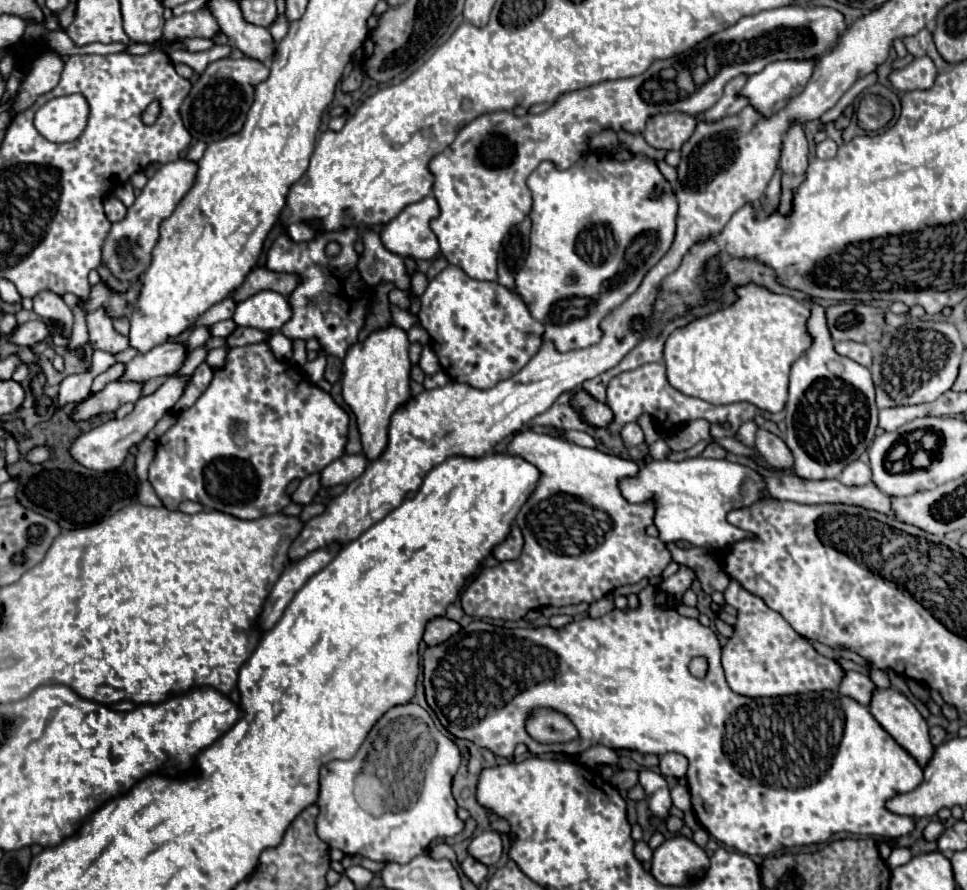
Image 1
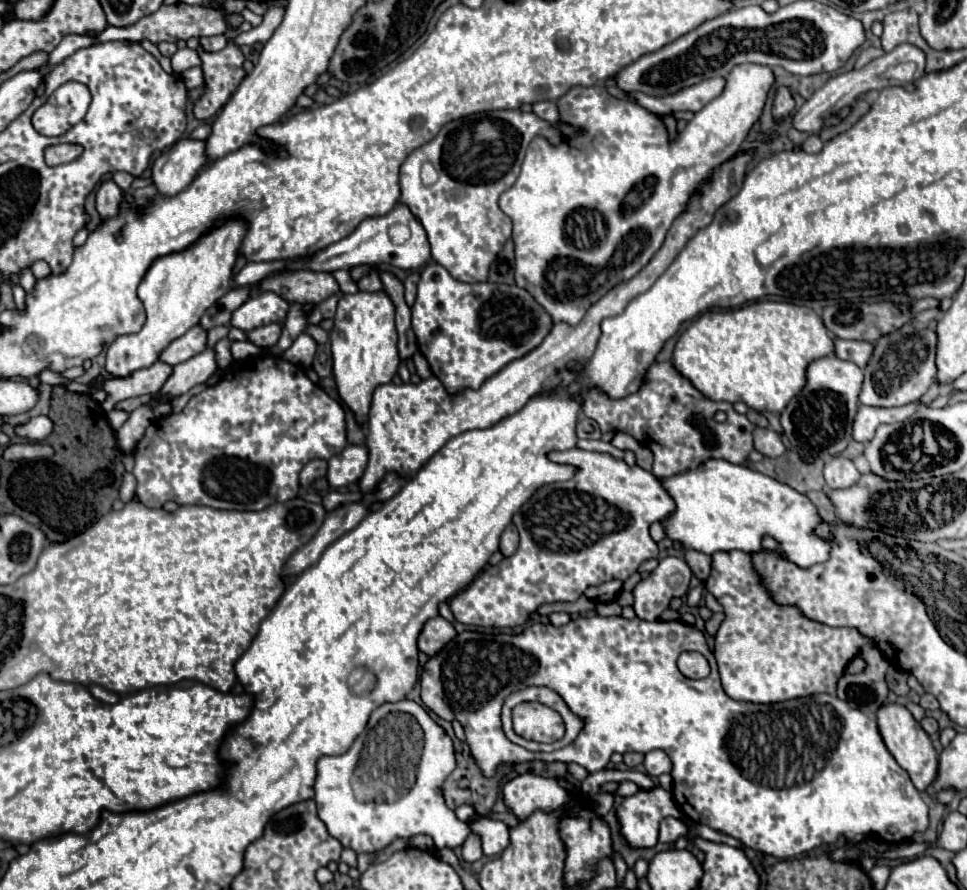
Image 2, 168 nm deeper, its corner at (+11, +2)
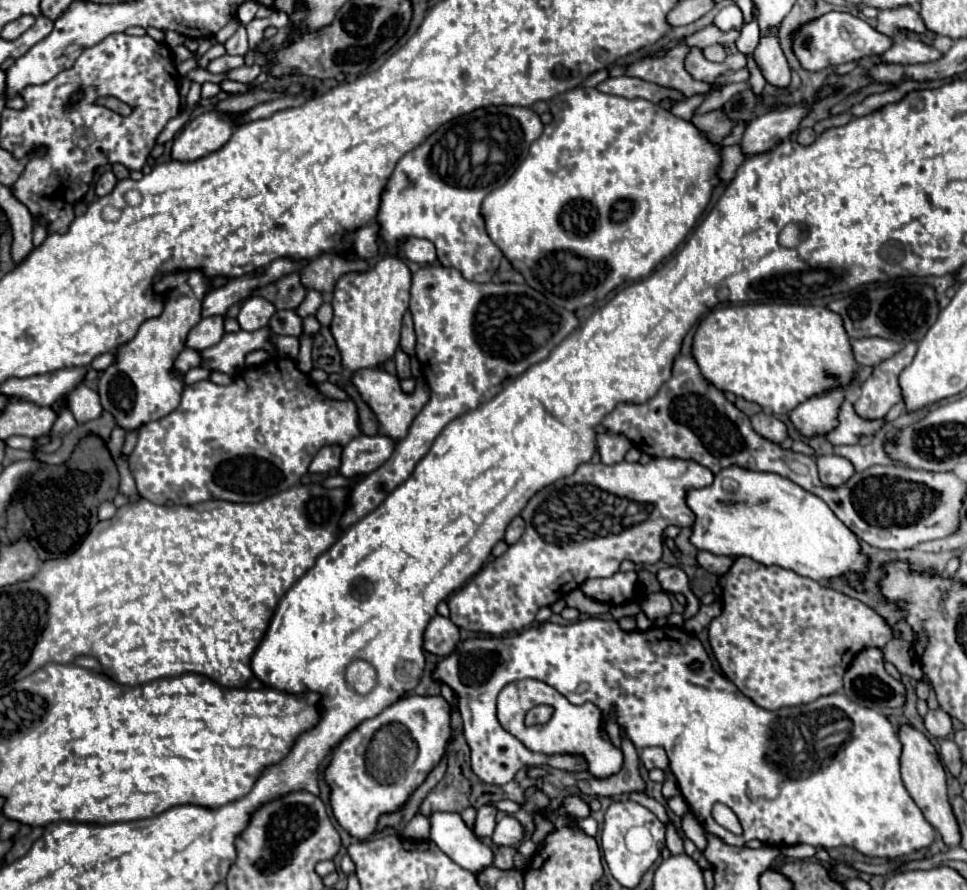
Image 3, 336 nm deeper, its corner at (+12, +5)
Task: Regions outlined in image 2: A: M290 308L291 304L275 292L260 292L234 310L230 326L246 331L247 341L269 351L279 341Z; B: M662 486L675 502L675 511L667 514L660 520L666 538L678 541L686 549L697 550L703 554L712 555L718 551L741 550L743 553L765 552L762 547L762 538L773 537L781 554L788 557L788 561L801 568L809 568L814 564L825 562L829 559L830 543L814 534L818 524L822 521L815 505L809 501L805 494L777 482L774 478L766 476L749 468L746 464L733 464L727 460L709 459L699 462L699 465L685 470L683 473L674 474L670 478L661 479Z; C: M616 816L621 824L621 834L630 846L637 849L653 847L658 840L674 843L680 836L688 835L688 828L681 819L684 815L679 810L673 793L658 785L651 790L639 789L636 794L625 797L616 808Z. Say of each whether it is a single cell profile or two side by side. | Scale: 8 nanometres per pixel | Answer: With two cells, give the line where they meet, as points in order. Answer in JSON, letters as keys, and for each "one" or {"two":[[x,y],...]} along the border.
{"A":{"two":[[282,324],[280,322],[266,323],[246,331]]},"B":"one","C":{"two":[[680,818],[677,816],[665,817],[659,823],[658,839]]}}

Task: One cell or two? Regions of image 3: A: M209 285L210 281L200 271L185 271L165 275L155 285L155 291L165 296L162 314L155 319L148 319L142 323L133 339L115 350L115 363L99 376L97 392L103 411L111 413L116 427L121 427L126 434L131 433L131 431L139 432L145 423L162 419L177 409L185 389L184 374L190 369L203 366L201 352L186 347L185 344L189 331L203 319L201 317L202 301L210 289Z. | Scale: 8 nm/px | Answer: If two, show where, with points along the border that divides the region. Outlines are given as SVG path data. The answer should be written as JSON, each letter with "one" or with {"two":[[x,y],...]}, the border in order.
{"A":{"two":[[185,346],[173,363],[173,367],[183,374]]}}

